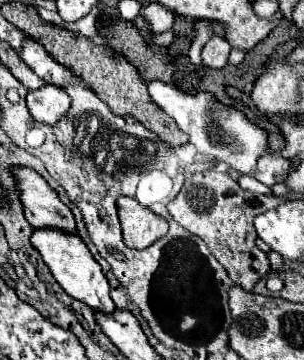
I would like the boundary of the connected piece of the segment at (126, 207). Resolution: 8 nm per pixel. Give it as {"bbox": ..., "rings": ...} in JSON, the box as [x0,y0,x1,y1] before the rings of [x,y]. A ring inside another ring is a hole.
{"bbox":[118,198,168,250],"rings":[[[118,198],[118,218],[122,226],[124,244],[134,250],[144,250],[168,234],[168,222],[142,206],[136,198]]]}

